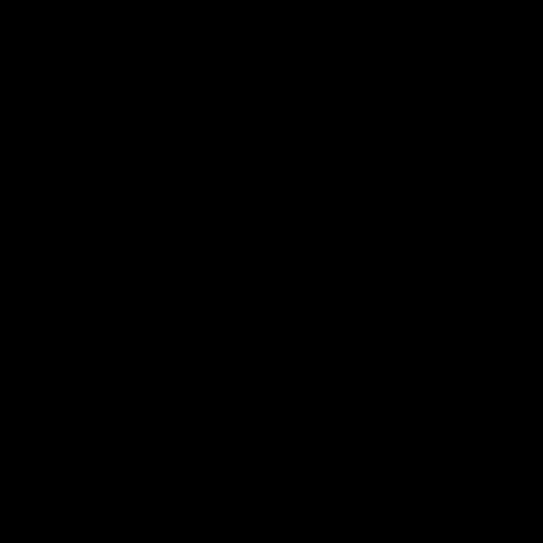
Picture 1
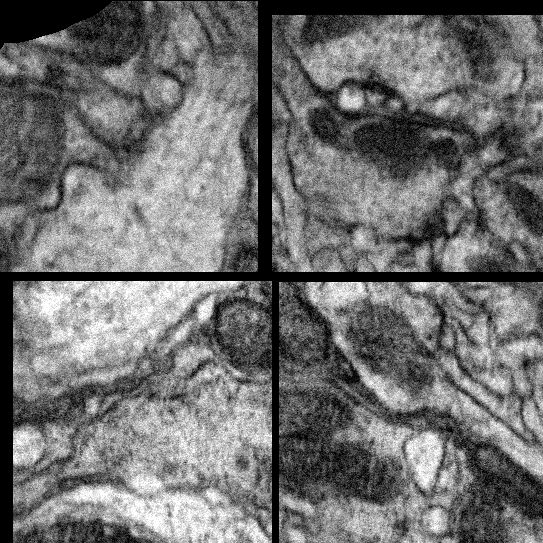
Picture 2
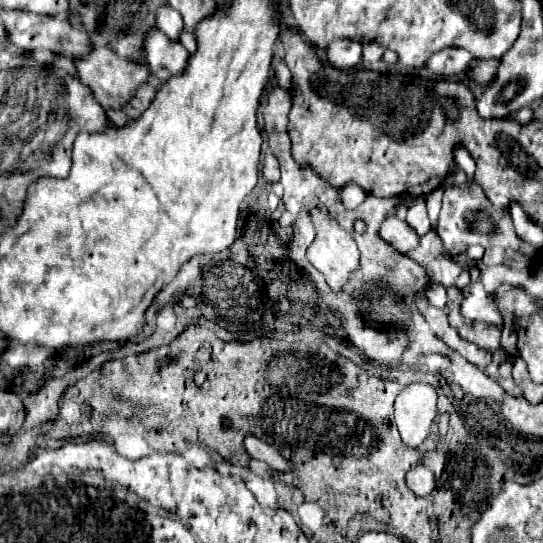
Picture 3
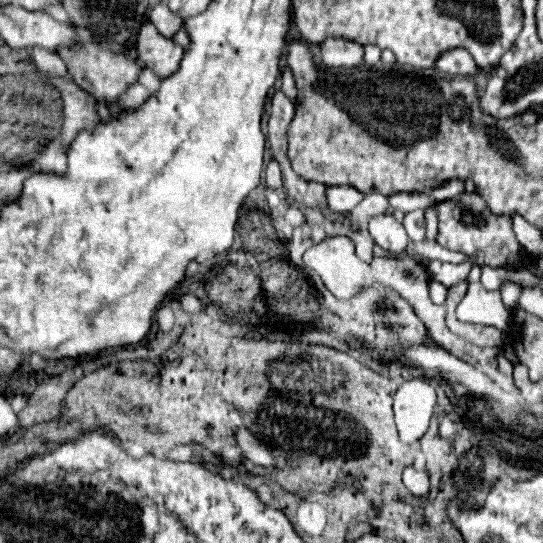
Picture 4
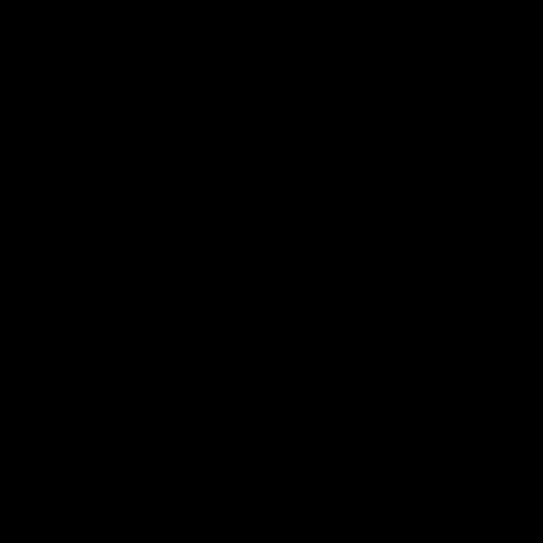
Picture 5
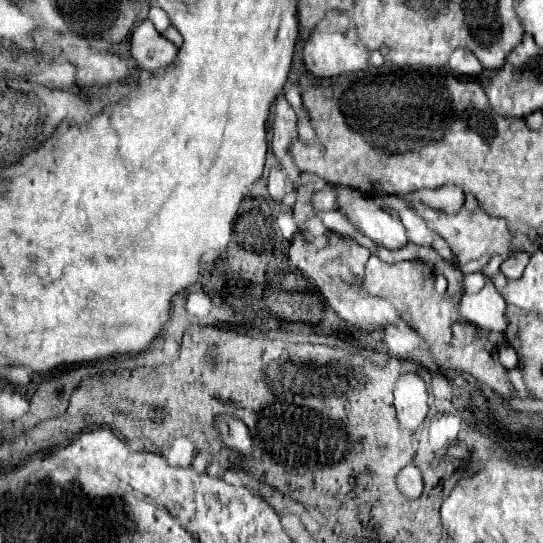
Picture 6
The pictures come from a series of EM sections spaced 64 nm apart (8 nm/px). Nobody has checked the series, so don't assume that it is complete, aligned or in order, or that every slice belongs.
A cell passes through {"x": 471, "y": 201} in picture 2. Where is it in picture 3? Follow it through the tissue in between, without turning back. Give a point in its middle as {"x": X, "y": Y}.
{"x": 461, "y": 156}

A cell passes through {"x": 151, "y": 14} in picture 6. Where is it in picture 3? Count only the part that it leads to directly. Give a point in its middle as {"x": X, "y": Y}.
{"x": 171, "y": 22}

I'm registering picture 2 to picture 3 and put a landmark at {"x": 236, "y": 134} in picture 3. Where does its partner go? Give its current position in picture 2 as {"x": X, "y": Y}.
{"x": 226, "y": 165}

